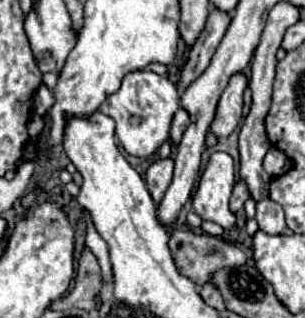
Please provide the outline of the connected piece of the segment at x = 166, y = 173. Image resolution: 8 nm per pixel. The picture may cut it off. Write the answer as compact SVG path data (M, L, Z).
M158 159L146 171L146 187L156 205L164 199L164 193L172 183L172 171L174 171L172 159Z

